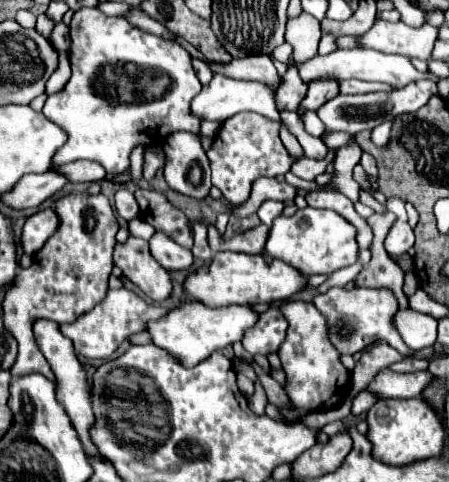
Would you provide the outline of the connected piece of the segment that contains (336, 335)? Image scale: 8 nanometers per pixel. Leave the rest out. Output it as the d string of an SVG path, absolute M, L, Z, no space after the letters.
M333 287L327 293L321 293L313 299L313 305L327 317L331 327L329 335L341 355L355 355L369 347L375 341L387 341L395 347L405 359L411 359L413 351L403 343L397 329L391 325L393 315L397 313L397 299L387 289L341 289Z

